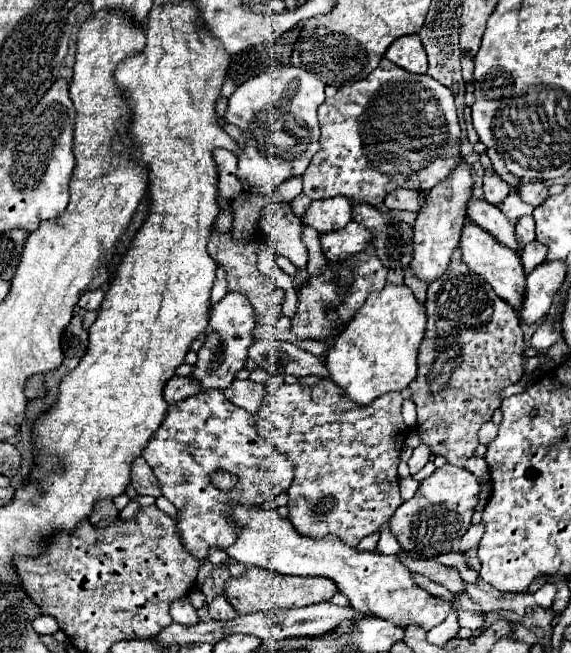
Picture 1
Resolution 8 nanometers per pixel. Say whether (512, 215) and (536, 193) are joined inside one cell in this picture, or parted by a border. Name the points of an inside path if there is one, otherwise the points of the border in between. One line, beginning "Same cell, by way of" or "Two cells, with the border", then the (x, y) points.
Two cells, with the border (517, 188), (516, 192), (518, 193), (518, 196), (522, 199), (522, 202), (525, 202), (526, 204), (531, 204), (535, 207)

